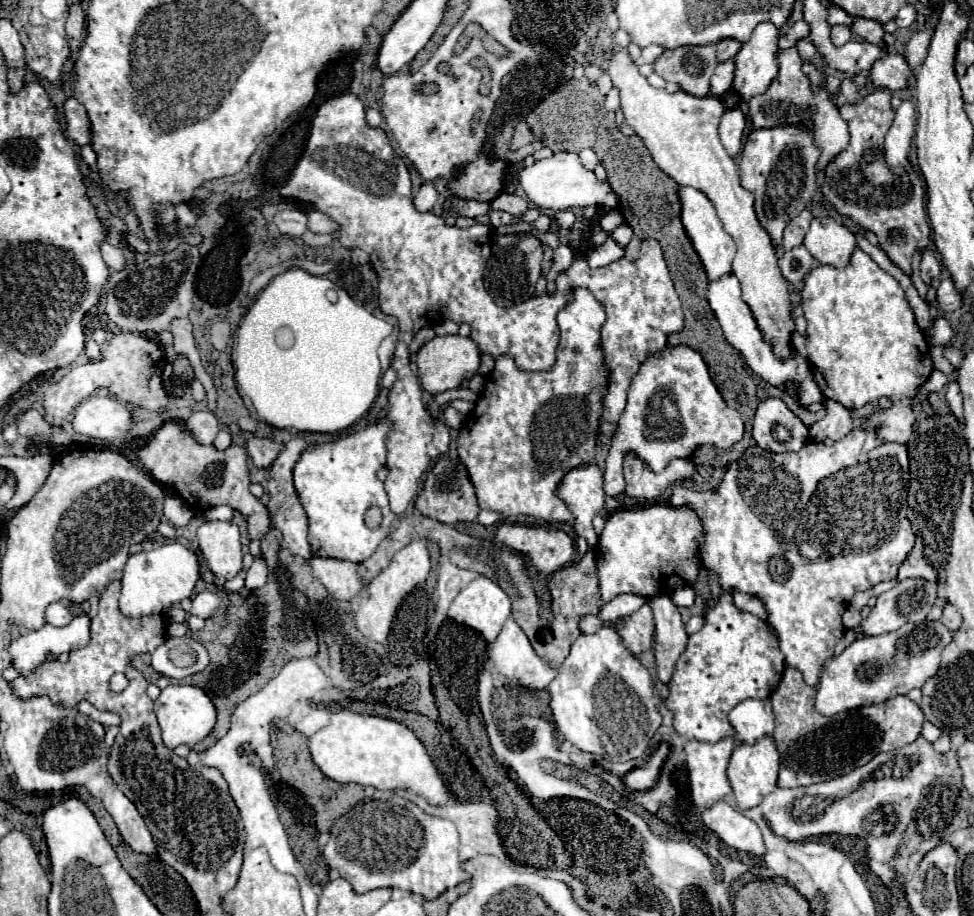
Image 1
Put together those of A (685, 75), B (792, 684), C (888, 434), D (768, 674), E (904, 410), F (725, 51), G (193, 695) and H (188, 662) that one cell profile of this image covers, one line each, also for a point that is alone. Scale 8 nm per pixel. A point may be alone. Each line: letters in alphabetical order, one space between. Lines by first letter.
A
B
C E
D
F
G
H

